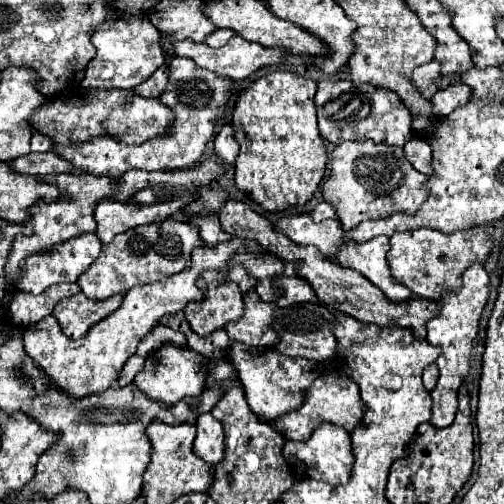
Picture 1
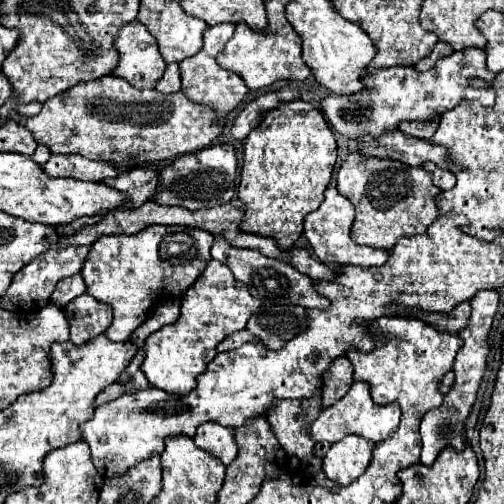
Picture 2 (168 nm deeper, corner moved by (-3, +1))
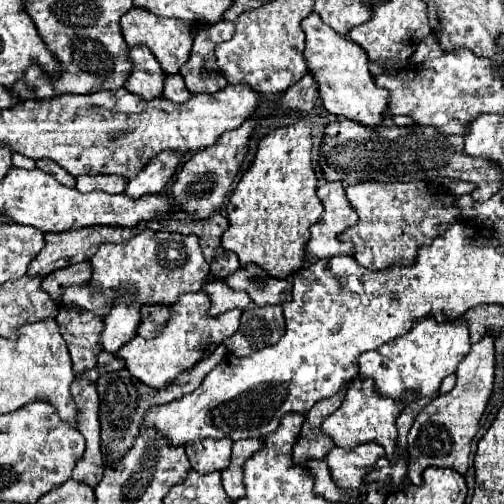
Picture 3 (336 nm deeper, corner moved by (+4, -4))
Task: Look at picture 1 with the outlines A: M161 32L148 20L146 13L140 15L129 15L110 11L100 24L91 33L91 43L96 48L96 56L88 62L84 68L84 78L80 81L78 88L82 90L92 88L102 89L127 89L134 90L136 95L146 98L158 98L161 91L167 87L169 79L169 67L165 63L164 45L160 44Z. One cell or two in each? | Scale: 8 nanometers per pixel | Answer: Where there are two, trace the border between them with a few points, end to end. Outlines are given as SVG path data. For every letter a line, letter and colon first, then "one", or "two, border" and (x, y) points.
A: two, border (163, 64), (148, 76), (133, 89)

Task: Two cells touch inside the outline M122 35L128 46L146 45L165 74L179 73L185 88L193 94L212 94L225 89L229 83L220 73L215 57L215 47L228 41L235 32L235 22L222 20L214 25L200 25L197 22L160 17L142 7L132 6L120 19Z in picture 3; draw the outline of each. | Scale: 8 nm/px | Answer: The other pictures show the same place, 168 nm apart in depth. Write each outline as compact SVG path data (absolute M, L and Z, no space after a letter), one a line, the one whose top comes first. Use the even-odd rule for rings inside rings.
M132 6L132 9L122 16L119 23L126 44L128 46L148 46L165 74L179 73L180 67L189 59L194 38L200 28L200 23L160 17L160 15L136 6Z
M222 20L214 25L200 25L189 59L179 70L188 91L193 94L212 94L227 87L229 83L216 64L215 47L228 41L234 32L235 22L229 20Z

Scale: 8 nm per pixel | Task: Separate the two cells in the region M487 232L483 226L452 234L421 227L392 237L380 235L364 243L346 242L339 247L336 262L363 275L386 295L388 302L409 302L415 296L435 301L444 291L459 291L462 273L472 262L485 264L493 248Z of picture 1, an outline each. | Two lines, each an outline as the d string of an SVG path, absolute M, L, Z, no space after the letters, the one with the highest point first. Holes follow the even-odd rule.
M483 226L458 230L452 234L441 233L434 229L420 229L397 232L389 237L391 250L387 260L392 277L399 280L418 298L438 300L441 293L456 292L461 287L461 276L472 262L485 264L493 246Z
M384 235L376 236L364 243L346 242L339 247L336 262L344 268L353 269L363 275L386 295L388 302L409 302L409 299L415 298L415 295L406 285L392 277L387 260L389 250L391 250L391 242L389 237Z

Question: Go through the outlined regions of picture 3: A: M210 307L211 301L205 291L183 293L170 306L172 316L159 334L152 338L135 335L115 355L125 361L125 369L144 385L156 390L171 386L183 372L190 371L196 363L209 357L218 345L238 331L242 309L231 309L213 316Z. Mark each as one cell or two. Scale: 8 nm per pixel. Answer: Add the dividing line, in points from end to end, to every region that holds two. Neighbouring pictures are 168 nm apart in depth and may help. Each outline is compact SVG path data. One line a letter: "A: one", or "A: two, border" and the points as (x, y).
A: one

